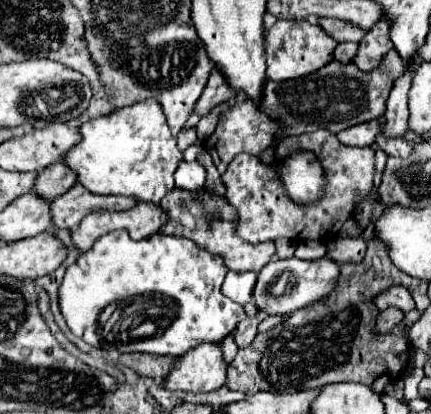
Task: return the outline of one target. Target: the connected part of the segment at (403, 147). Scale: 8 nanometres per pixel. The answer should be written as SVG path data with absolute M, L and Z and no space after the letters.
M382 134L376 138L376 144L392 156L400 156L400 158L408 158L412 152L412 146L404 140L404 138L384 138Z

